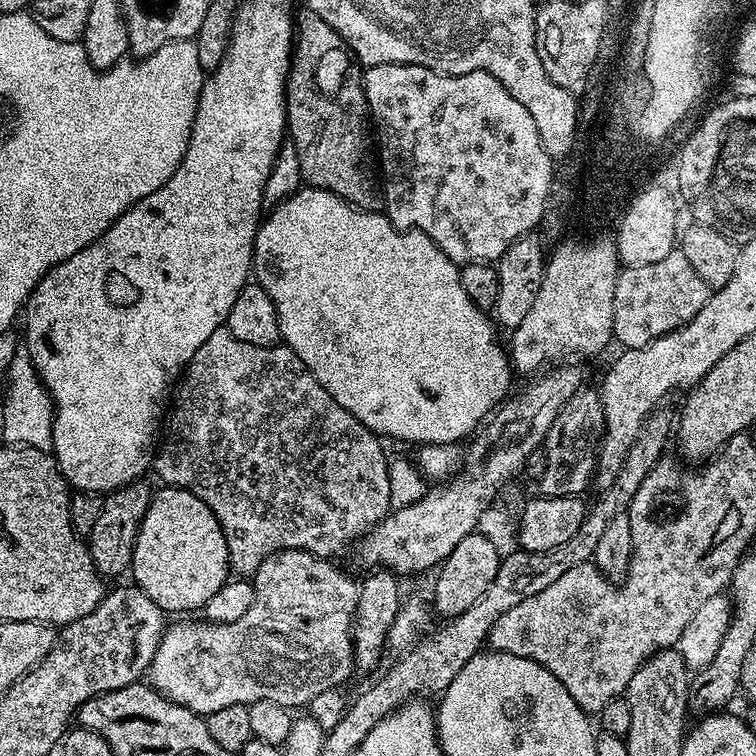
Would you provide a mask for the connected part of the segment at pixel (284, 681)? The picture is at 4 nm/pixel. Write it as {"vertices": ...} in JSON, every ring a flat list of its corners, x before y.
{"vertices":[[287,548,258,566,254,577,254,602,250,602,246,614,242,614,238,622,169,623,146,673,151,687,165,699,207,718,214,710,223,710,225,706,254,702,278,702,278,706,289,710,303,709,310,698,322,694,322,690,344,686,348,675,354,672,352,625,361,585,332,564,335,563,331,559,303,552,300,548]]}

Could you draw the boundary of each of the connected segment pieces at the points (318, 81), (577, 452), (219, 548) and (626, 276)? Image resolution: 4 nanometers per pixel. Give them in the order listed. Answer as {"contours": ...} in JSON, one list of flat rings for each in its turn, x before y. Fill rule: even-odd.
{"contours":[[[301,10,295,13,294,20,298,25,298,35,292,49,292,67,288,69,286,132,298,150,302,181,307,187,326,190,364,212,380,212,384,206,384,194,378,179,378,164,374,159,374,144,370,139,370,113,361,65,345,40,333,28,326,26,318,14]],[[585,386,562,406,554,426,550,426,542,448,546,452,546,470,538,481,542,496,580,496,593,483,596,454,604,436,604,407,595,387]],[[157,487,138,530,130,576,136,579,133,580,135,587,141,588,150,602,157,604,166,614,203,609,204,604,210,602,210,598,214,598,214,594,218,594,218,590,222,590,222,586,230,579,226,538,210,506,206,506,202,498,194,498,194,494,185,488]],[[673,250,662,262,650,266,624,268,614,290,615,343,624,348,641,348,659,336,670,334,694,318,706,306,710,290,694,271,694,266,678,250]]]}

